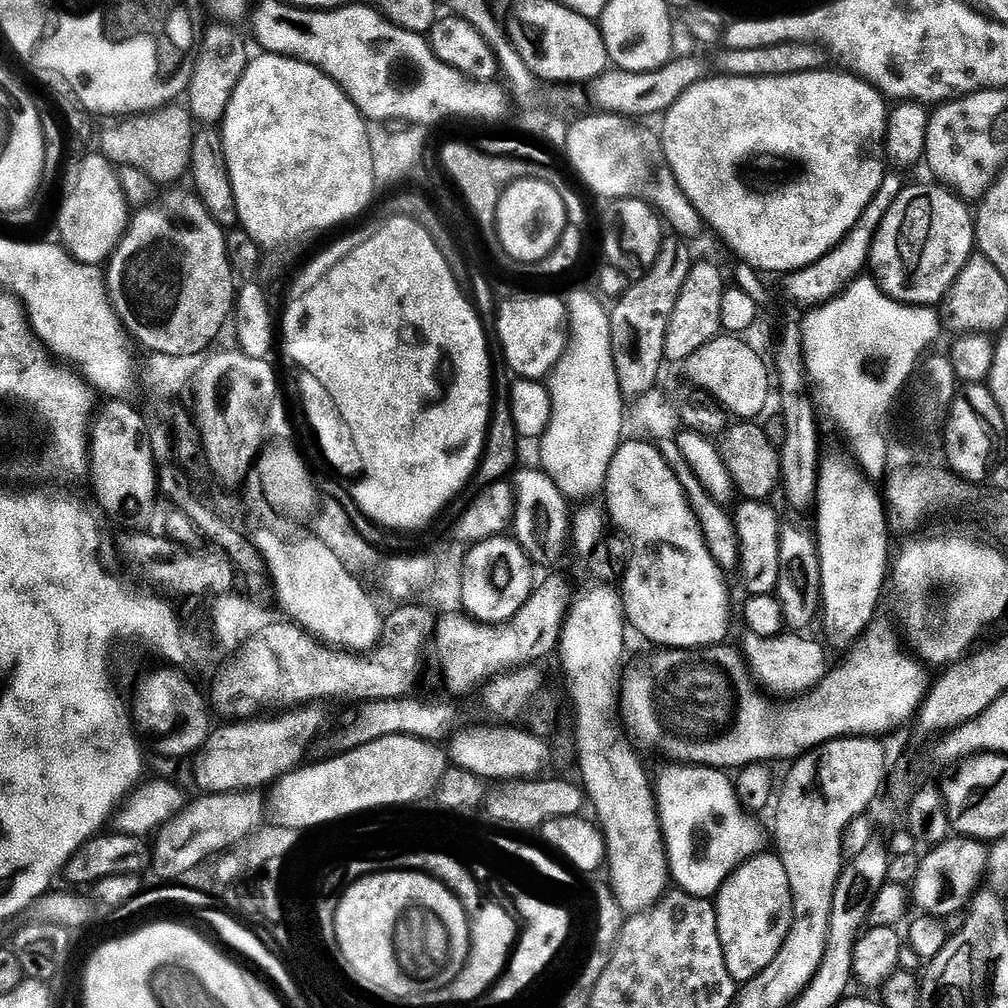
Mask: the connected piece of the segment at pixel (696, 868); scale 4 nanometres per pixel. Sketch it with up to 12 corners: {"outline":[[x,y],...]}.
{"outline":[[729,773],[654,780],[675,887],[715,897],[757,855]]}

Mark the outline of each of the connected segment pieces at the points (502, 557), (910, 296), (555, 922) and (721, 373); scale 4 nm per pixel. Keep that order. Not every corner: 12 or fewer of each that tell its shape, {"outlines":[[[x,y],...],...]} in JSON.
{"outlines":[[[501,534],[467,549],[463,611],[512,620],[534,589],[533,561]],[[905,186],[872,243],[899,304],[939,305],[976,248],[952,188]],[[528,892],[512,900],[522,921],[512,959],[492,988],[514,996],[568,935],[572,918]],[[721,334],[682,362],[736,418],[768,404],[770,368]]]}

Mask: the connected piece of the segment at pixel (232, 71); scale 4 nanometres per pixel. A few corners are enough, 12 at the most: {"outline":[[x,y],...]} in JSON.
{"outline":[[235,27],[203,29],[186,107],[223,121],[250,63]]}

